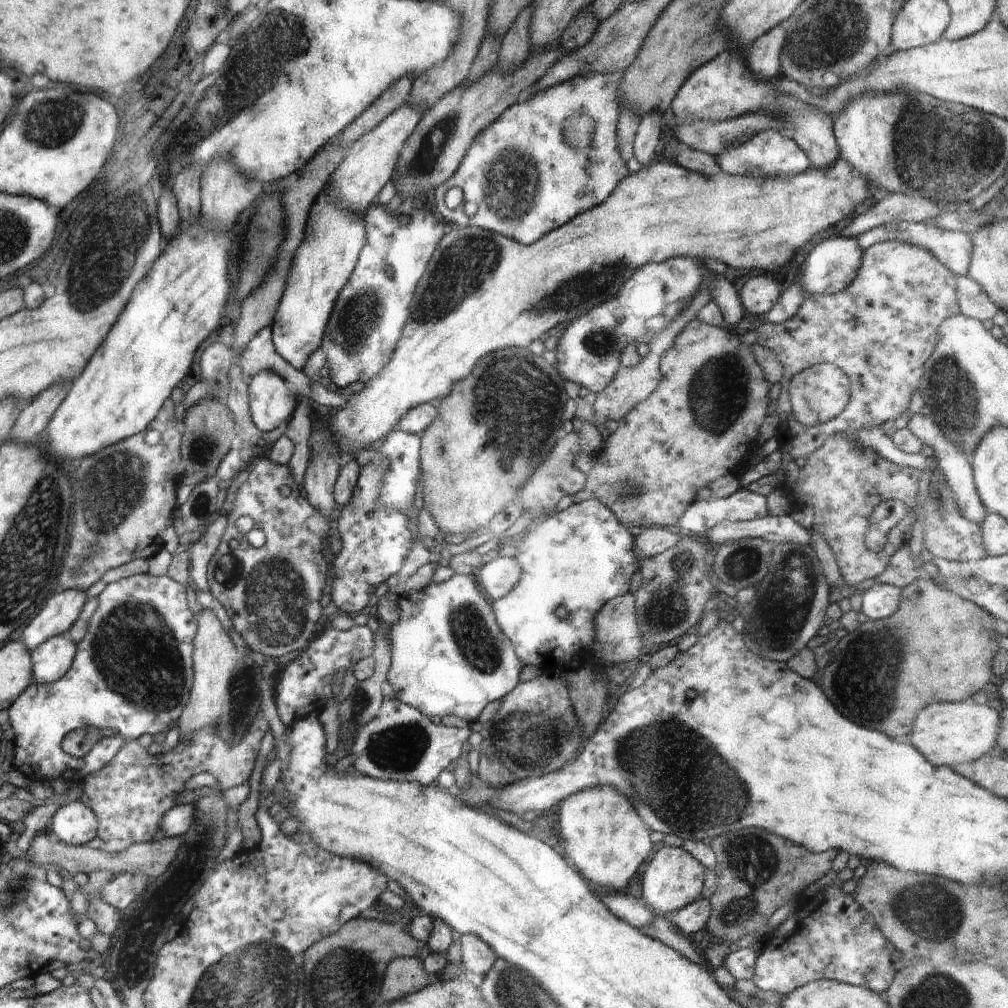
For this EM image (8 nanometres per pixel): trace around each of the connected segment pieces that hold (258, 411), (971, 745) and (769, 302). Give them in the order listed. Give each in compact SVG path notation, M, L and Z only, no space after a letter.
M259 370L249 380L249 409L252 422L261 432L288 422L298 404L286 381L273 370Z
M940 702L918 712L910 730L910 744L934 766L966 764L983 757L997 742L999 712L972 702Z
M773 275L750 278L739 291L744 310L748 310L750 314L758 314L758 316L766 314L782 294L778 287Z

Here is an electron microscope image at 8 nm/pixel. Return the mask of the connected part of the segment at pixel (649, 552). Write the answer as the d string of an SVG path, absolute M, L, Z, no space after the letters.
M646 527L635 537L635 548L638 562L646 557L653 557L672 548L680 536L672 533L667 527Z

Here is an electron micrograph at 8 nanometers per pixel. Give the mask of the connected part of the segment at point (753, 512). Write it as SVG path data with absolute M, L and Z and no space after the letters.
M740 488L726 498L712 497L709 500L696 498L682 513L678 525L686 532L704 536L708 529L722 521L748 522L767 514L767 497Z

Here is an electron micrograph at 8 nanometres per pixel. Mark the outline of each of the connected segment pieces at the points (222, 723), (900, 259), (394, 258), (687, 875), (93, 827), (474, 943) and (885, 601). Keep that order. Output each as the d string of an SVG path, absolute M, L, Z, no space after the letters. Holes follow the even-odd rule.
M201 608L199 612L199 632L196 633L193 661L195 662L195 686L192 689L191 700L187 702L183 716L179 720L179 740L185 741L196 731L212 727L217 730L219 737L223 737L231 743L232 735L244 734L252 720L262 710L260 703L263 695L262 690L258 688L260 670L258 670L256 662L250 658L250 654L236 648L213 609Z
M896 241L876 243L875 245L869 246L867 249L863 250L862 262L860 268L858 269L856 278L846 288L832 294L822 293L810 295L803 300L800 308L796 311L796 314L792 316L792 318L789 318L788 320L785 320L777 325L767 321L755 328L754 331L758 335L757 342L760 346L773 350L776 353L777 359L783 366L783 377L781 379L782 384L780 384L780 390L782 390L782 392L780 392L779 398L771 404L770 410L770 412L776 414L779 420L776 433L777 441L780 446L779 450L786 448L786 450L790 452L790 456L792 456L795 460L798 460L798 458L806 459L809 454L812 454L814 450L820 448L820 446L824 444L826 438L834 433L843 433L844 431L850 429L862 427L879 427L880 424L886 422L886 420L895 420L900 416L904 417L909 412L908 406L910 406L910 396L912 396L912 393L919 388L918 383L920 382L924 365L934 350L934 345L936 344L937 339L937 330L939 329L940 323L944 322L945 318L960 314L956 296L958 277L959 276L957 274L949 271L932 253L929 252L929 250ZM829 360L840 368L840 370L842 370L842 372L844 372L844 374L846 374L849 378L851 386L849 402L841 410L841 413L838 416L835 416L834 419L813 427L803 425L796 420L795 414L792 410L792 405L789 399L789 380L800 371L806 370L812 365L818 363L826 363Z
M372 203L364 212L366 229L366 244L360 251L358 262L356 262L350 280L338 295L334 310L328 318L327 329L321 344L329 370L329 377L338 389L354 384L354 382L366 382L376 376L392 358L394 346L400 338L402 328L410 318L410 302L412 294L416 290L416 284L427 269L427 264L432 258L434 248L445 235L446 221L434 210L420 209L415 207L411 220L407 224L401 224L398 210L386 212L384 205Z
M665 846L650 858L643 878L642 901L646 902L660 915L670 917L675 911L701 898L701 892L707 870L692 854L682 847Z
M80 801L58 809L52 818L52 835L61 843L86 845L98 836L98 816Z
M472 933L458 935L461 942L461 962L464 970L484 976L497 959L497 954L482 940Z
M876 583L863 593L861 612L869 620L880 620L894 614L901 600L901 588L890 583Z

